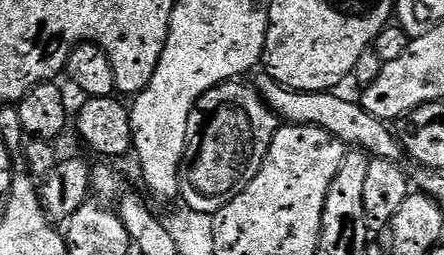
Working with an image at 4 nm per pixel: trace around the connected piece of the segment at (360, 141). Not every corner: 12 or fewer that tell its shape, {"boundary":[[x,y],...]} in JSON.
{"boundary":[[264,72],[255,89],[282,123],[331,132],[392,162],[401,143],[360,101],[289,90]]}

